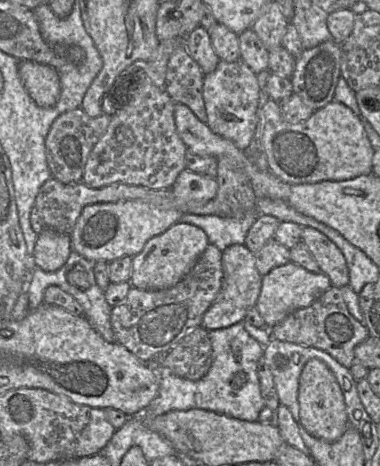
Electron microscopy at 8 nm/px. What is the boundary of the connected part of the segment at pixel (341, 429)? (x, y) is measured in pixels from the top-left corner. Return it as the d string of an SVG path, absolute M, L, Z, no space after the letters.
M310 359L303 367L298 388L300 422L314 437L333 442L346 431L349 421L343 393L331 369L320 359Z

